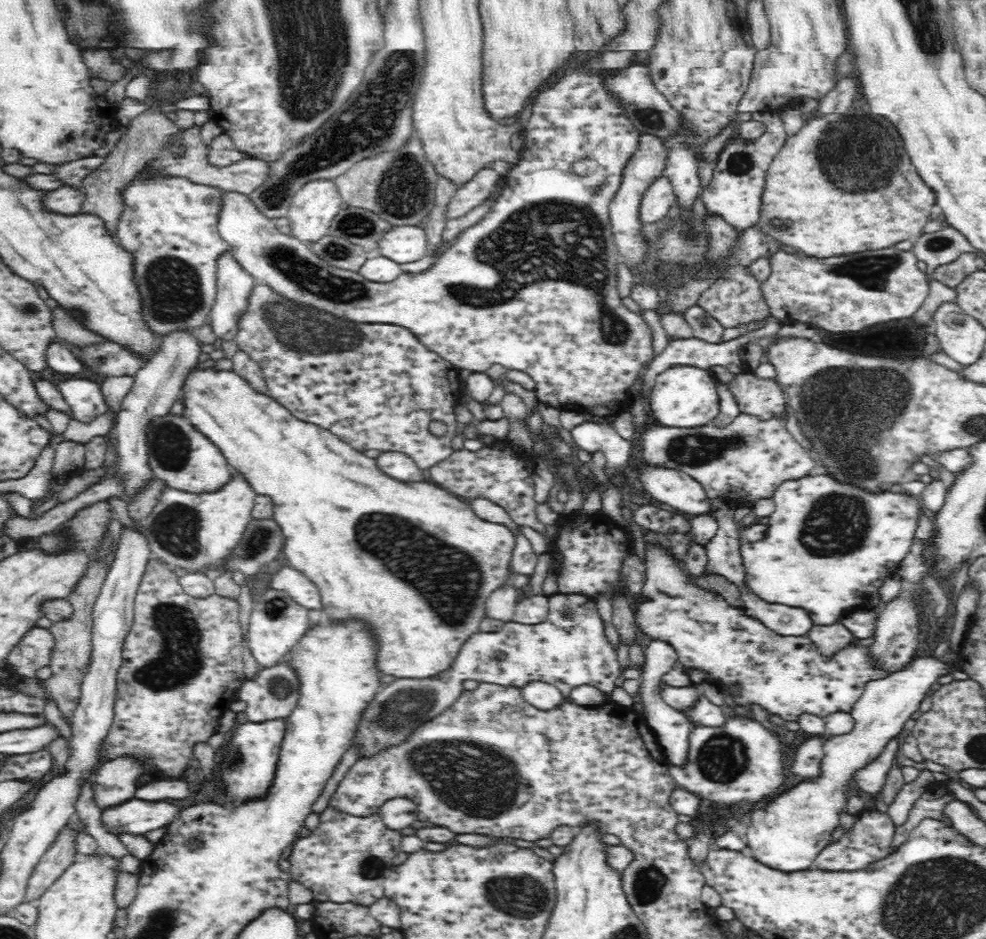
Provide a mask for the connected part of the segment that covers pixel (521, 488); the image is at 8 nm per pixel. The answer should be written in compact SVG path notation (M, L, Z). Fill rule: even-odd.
M497 441L476 452L464 448L454 451L450 457L430 466L428 474L430 474L430 482L458 494L458 497L464 497L466 500L476 498L476 496L490 498L492 502L504 508L516 524L545 533L546 525L538 522L536 511L534 511L537 497L535 484L531 477L532 465L532 461L520 457L504 442Z

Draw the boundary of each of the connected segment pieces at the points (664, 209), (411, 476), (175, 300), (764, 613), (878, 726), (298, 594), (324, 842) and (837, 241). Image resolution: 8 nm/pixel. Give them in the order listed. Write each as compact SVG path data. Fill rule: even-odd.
M662 175L646 189L641 200L639 217L642 222L658 222L672 208L673 194L670 181Z
M383 452L375 458L378 468L388 476L400 482L420 482L423 479L422 469L412 458L401 452Z
M170 176L134 178L123 190L125 207L117 224L117 244L134 260L134 282L142 296L142 320L161 337L181 332L192 333L209 320L210 308L217 294L219 258L229 250L229 244L220 236L218 227L224 196L226 194L220 188ZM148 264L158 264L160 270L146 270Z
M752 596L752 602L748 598L745 598L744 601L743 610L748 615L752 614L752 618L758 618L764 626L768 626L770 630L774 630L778 634L804 636L814 626L806 610L760 602L760 598L756 598L756 596Z
M922 656L910 660L902 670L890 673L886 678L871 680L864 685L864 692L852 707L853 729L847 734L834 735L823 744L822 774L808 782L802 782L794 788L788 789L763 809L755 809L751 812L751 823L746 830L746 842L752 850L752 857L769 869L778 870L781 873L796 873L798 870L808 870L813 866L816 854L832 842L832 832L839 826L839 814L845 811L847 798L850 794L858 793L852 781L854 772L869 764L878 757L886 744L893 737L898 737L904 724L911 717L919 713L919 706L924 697L930 695L936 680L944 675L958 670L956 663L944 664L941 658Z
M282 567L272 574L268 583L270 588L284 591L288 598L304 609L320 610L318 588L304 573L292 567Z
M329 804L319 816L320 826L316 830L303 832L296 841L293 841L289 857L291 880L310 888L314 896L313 900L318 902L370 906L378 898L384 897L384 874L386 874L386 868L392 866L392 858L400 852L400 840L403 837L400 830L388 828L379 812L378 814L373 812L372 816L352 815L340 811L335 804Z
M851 108L846 114L825 114L810 119L796 134L787 137L784 146L780 148L770 163L761 196L761 211L757 224L769 237L776 239L781 246L787 249L797 250L812 257L828 258L832 254L856 254L860 250L880 250L880 248L894 247L903 240L915 240L922 234L926 223L930 221L930 209L935 204L935 191L922 180L916 167L911 163L898 129L887 118L871 112L859 110L856 112Z

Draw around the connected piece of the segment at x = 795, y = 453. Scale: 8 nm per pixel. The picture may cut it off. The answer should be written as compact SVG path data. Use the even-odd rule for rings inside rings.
M740 413L724 428L708 424L696 429L650 425L642 431L644 464L662 468L680 468L704 486L708 498L724 498L728 504L751 506L758 498L770 498L777 486L788 479L810 475L816 462L788 434L787 421L760 421Z

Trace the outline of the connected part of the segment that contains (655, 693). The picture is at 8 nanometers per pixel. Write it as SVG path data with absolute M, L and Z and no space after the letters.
M652 639L645 649L645 657L641 676L639 678L640 688L638 688L638 698L640 698L641 712L644 722L648 725L650 734L653 734L654 740L658 740L661 755L664 756L668 765L674 768L684 768L688 766L689 736L691 734L692 720L690 717L680 711L668 706L661 697L661 684L663 675L675 667L678 661L677 652L674 647L663 640Z

